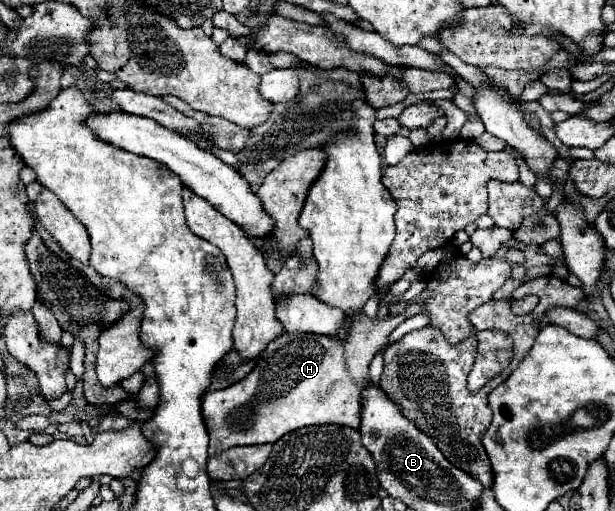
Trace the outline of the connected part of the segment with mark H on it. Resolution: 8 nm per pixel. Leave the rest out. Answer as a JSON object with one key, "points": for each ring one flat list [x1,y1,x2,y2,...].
{"points":[[414,302,406,306,402,314,388,314,384,320,368,318,364,313,354,317,350,328,346,330,346,338,331,338,326,335,304,338,302,332,284,332,258,358,254,370,240,382,230,388,214,390,202,394,202,416,210,434,210,456,216,456,232,446,252,446,252,444,268,444,276,442,284,434,302,428,302,426,318,426,318,424,342,424,350,428,360,426,360,410,362,410,362,390,370,384,368,366,372,358,382,352,388,344,390,332,400,326,406,318,416,316,424,310,422,302]]}

